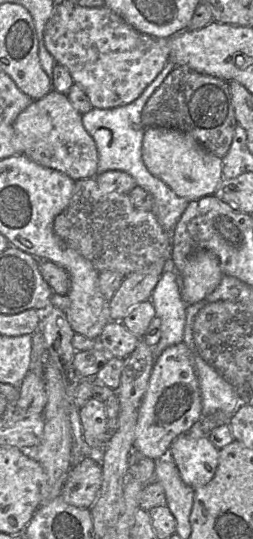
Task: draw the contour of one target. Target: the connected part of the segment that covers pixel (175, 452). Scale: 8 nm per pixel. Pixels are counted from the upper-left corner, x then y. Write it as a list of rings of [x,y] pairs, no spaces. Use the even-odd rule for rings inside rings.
[[[190,430],[178,435],[169,449],[169,456],[176,464],[182,480],[193,489],[206,485],[214,476],[220,450],[211,442],[208,434]]]

